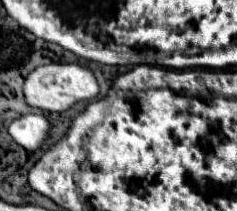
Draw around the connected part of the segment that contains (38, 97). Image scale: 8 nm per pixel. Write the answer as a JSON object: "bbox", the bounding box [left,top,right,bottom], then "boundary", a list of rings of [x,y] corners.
{"bbox":[23,64,99,112],"boundary":[[[47,64],[35,68],[23,84],[25,100],[29,106],[47,110],[47,112],[65,112],[73,104],[83,102],[83,100],[93,100],[99,94],[99,84],[93,76],[93,72],[85,66],[79,64]]]}

